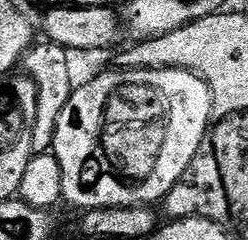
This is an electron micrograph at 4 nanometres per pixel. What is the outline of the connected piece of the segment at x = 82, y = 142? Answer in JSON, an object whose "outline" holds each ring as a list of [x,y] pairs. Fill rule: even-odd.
{"outline":[[[140,67],[134,70],[109,69],[103,75],[87,81],[83,87],[75,86],[70,93],[68,105],[64,105],[64,113],[60,113],[58,124],[54,130],[54,146],[52,153],[56,161],[60,161],[62,174],[62,197],[74,207],[82,207],[86,211],[101,207],[145,207],[165,200],[172,185],[190,168],[192,157],[196,157],[196,149],[200,149],[200,141],[204,141],[204,133],[210,124],[213,97],[210,95],[209,85],[191,71],[176,68],[148,68]]]}

